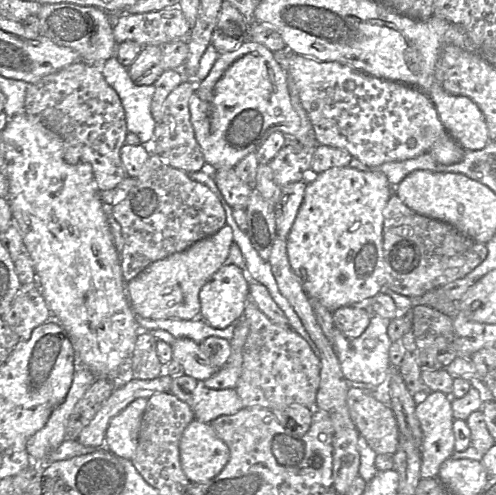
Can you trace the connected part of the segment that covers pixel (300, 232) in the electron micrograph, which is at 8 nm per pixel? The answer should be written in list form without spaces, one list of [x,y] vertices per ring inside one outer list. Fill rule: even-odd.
[[[346,166],[332,167],[304,180],[307,181],[304,198],[286,240],[289,263],[303,290],[331,311],[375,297],[386,285],[383,209],[391,195],[386,175]]]

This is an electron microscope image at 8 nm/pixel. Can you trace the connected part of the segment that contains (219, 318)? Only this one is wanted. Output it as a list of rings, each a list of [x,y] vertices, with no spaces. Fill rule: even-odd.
[[[223,264],[199,292],[200,317],[214,328],[226,328],[244,317],[250,279],[235,264]]]

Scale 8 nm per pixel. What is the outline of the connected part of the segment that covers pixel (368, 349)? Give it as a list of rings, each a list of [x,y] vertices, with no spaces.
[[[372,314],[366,330],[355,338],[347,337],[338,329],[334,329],[331,345],[339,360],[341,370],[350,384],[366,386],[375,390],[382,390],[385,386],[385,380],[391,368],[389,349],[392,340],[387,333],[389,323],[390,319]]]

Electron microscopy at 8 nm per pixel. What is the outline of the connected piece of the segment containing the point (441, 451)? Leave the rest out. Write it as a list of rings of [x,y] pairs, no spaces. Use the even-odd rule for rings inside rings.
[[[429,391],[416,400],[415,416],[423,433],[420,475],[435,478],[441,464],[454,452],[452,396]]]

